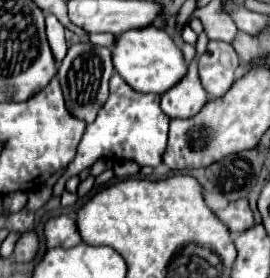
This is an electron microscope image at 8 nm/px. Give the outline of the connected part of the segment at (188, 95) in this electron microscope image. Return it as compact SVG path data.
M198 56L194 58L194 62L190 62L186 78L178 86L174 86L174 90L162 96L162 110L168 118L192 118L208 104L210 98L198 80L196 62Z

